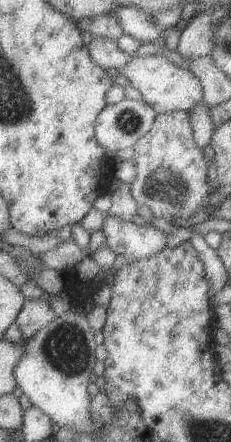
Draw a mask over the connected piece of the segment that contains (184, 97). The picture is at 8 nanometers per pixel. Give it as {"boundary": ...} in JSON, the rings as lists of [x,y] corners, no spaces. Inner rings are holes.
{"boundary":[[[134,54],[128,63],[116,69],[116,73],[127,77],[130,85],[141,93],[142,101],[151,105],[156,114],[176,110],[189,112],[196,104],[203,104],[202,88],[196,76],[175,66],[164,56]]]}

